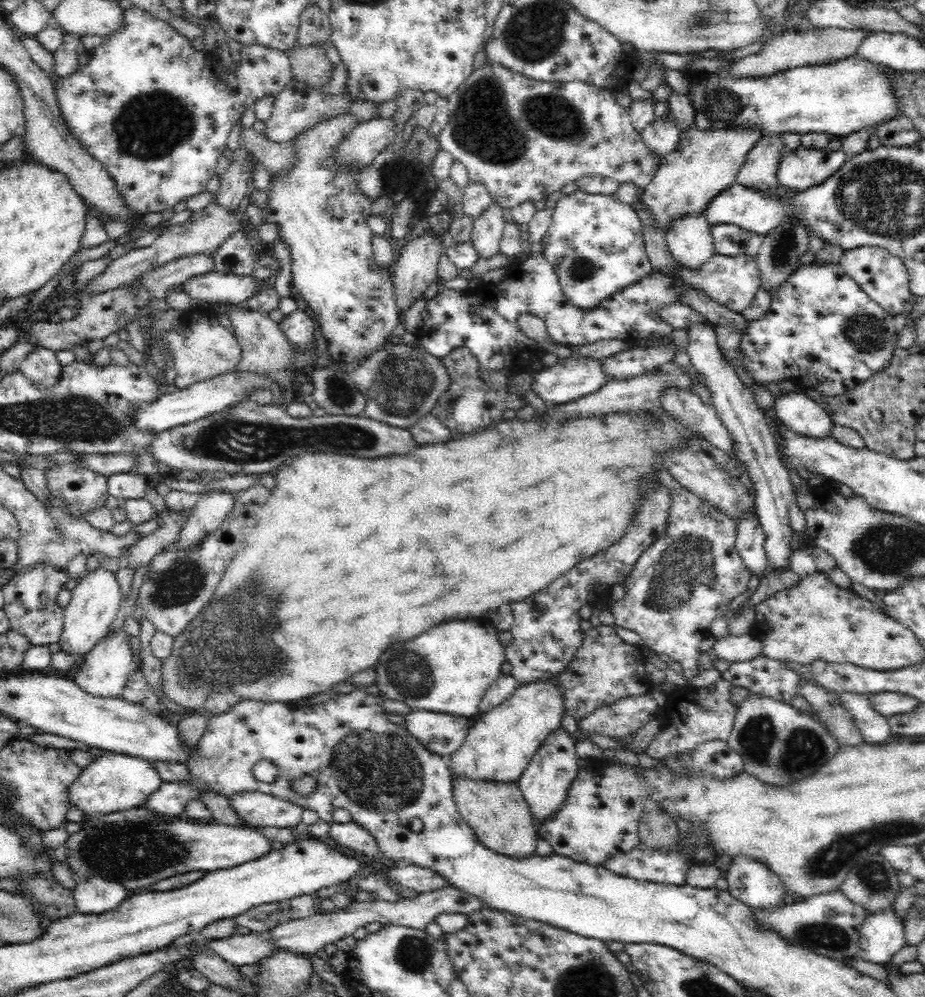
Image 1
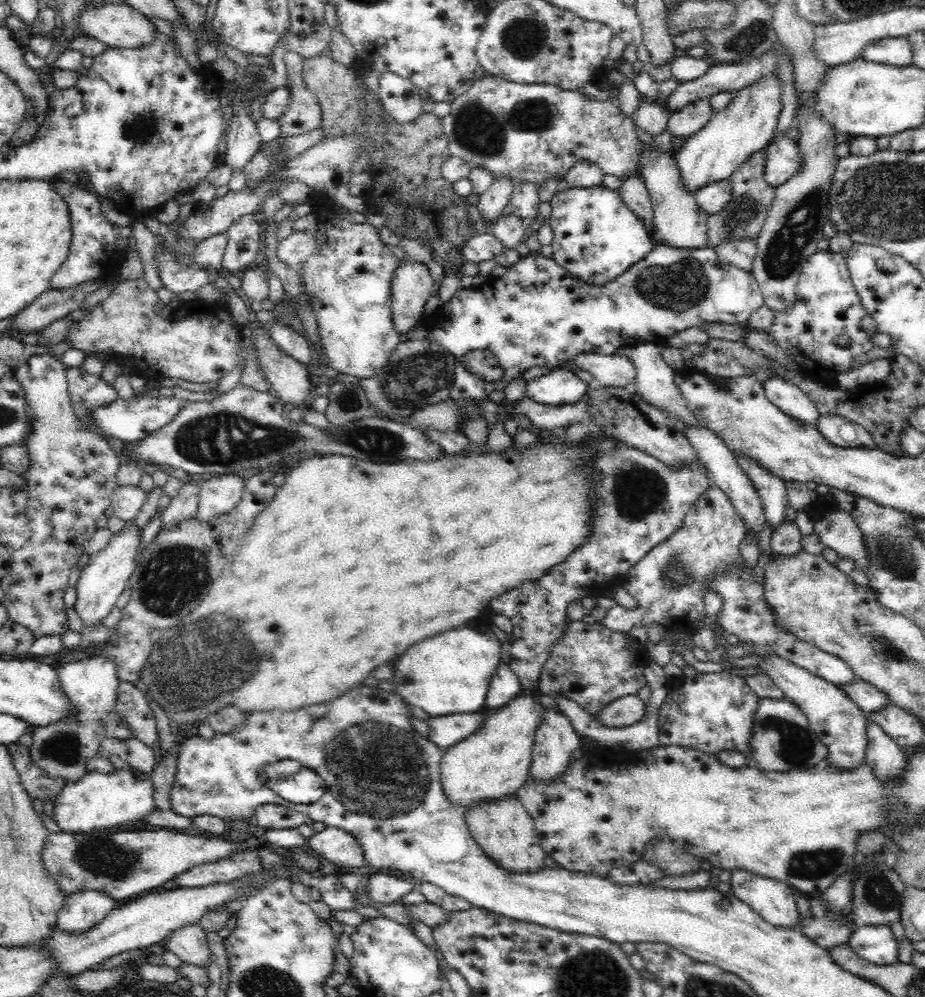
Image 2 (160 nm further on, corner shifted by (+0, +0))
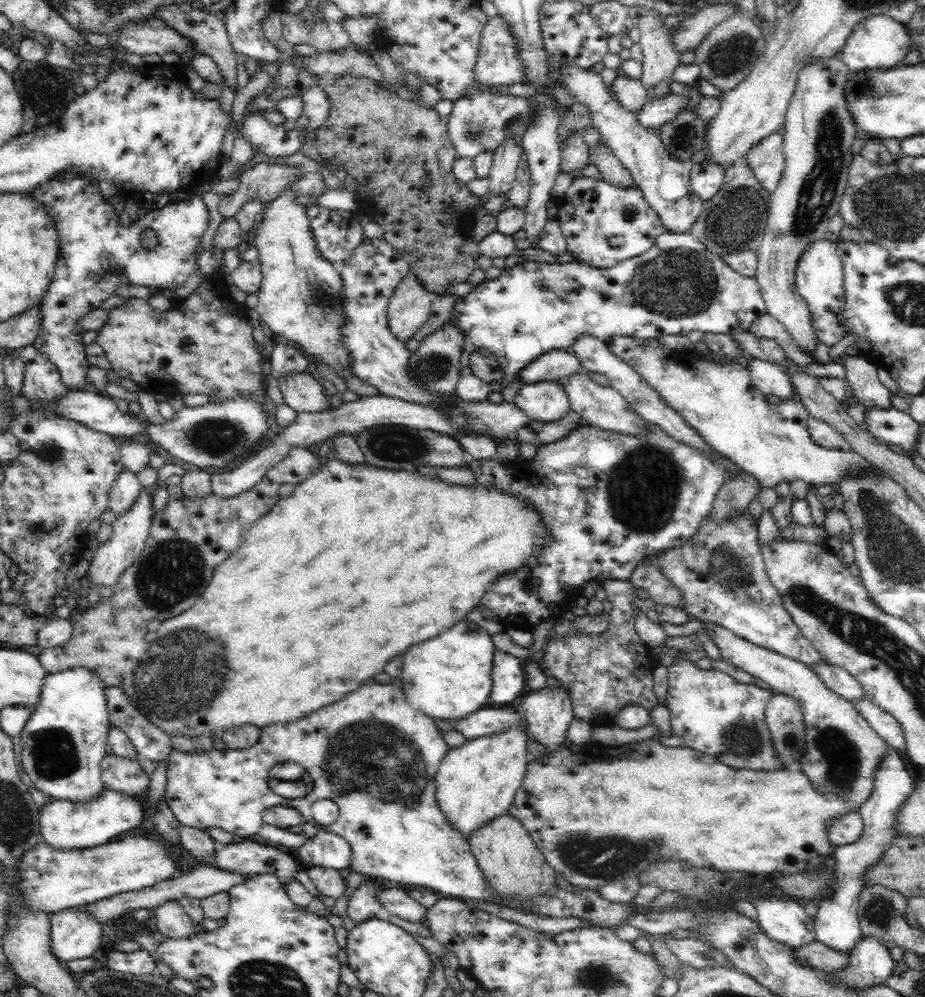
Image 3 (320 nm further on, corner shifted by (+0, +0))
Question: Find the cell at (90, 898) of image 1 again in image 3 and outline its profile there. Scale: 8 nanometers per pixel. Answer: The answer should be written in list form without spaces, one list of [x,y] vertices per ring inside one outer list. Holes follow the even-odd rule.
[[[80,907],[58,912],[49,918],[53,955],[63,963],[90,958],[102,946],[105,930]]]

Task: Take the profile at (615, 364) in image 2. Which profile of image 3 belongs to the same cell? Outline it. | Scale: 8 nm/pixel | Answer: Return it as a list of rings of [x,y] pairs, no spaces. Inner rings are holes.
[[[556,349],[554,352],[541,354],[530,362],[514,380],[521,381],[523,385],[537,382],[556,383],[564,376],[570,376],[580,370],[580,363],[576,355],[566,349]]]

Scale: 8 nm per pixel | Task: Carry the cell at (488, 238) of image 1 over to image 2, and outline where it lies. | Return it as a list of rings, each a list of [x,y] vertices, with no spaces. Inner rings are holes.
[[[500,177],[494,178],[490,186],[491,188],[480,196],[477,207],[482,216],[493,223],[500,218],[504,206],[509,204],[515,184],[510,177]]]

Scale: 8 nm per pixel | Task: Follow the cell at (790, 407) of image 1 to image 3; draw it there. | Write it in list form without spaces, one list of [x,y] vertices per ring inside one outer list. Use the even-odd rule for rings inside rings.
[[[753,357],[748,360],[746,371],[748,371],[750,380],[764,395],[772,394],[782,401],[793,396],[791,379],[786,377],[782,366]]]

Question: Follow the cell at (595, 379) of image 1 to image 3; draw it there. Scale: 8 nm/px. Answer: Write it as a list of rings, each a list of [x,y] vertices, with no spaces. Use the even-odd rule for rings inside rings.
[[[537,382],[522,385],[514,401],[530,422],[552,424],[570,413],[565,388],[560,382]]]

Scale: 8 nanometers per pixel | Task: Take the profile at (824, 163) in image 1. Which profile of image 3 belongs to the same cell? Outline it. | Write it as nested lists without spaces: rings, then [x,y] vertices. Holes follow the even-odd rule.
[[[777,132],[768,134],[741,159],[753,170],[762,188],[771,196],[778,186],[785,158],[782,152],[783,136]]]

